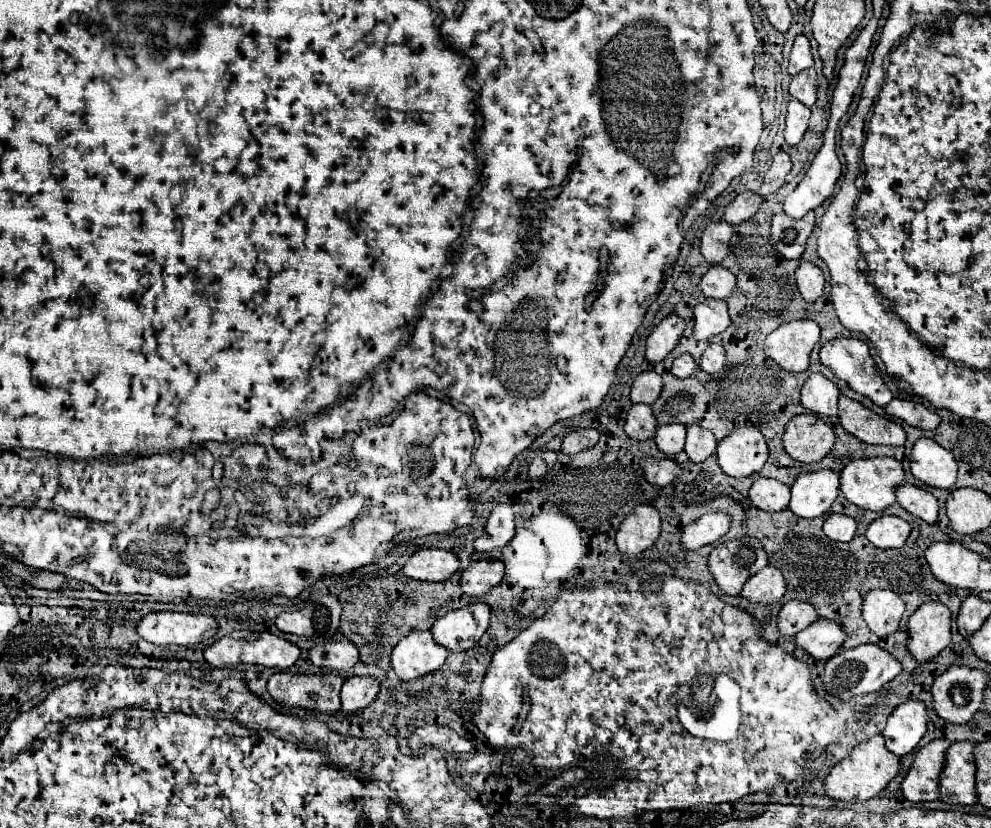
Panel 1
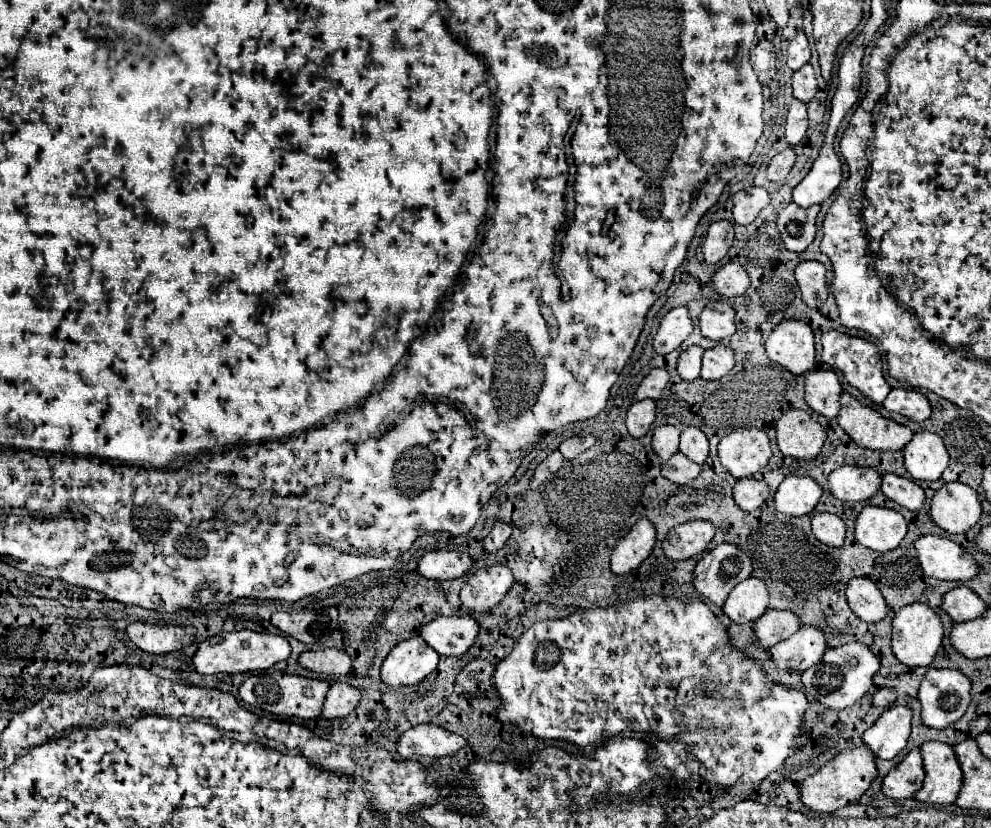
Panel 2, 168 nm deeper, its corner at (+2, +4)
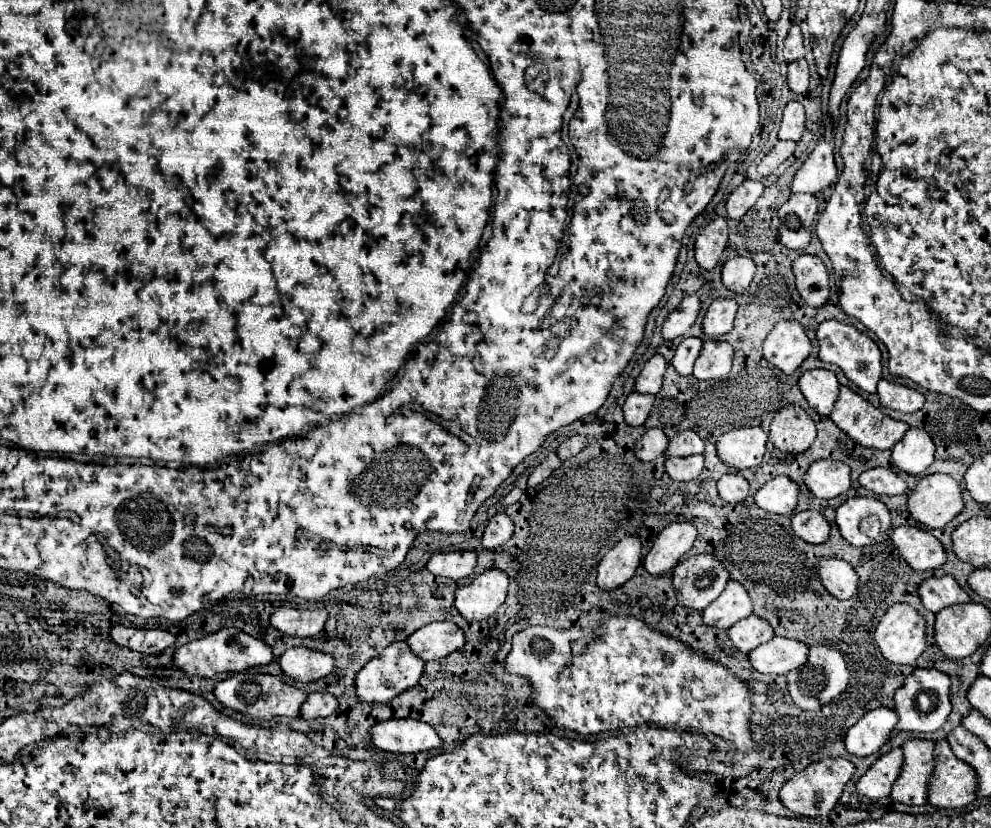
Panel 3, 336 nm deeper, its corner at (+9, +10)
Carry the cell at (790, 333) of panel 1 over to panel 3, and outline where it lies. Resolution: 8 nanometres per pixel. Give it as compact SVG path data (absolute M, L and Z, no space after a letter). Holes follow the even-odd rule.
M780 320L766 336L762 348L768 362L772 362L784 374L792 374L808 358L812 344L800 322Z

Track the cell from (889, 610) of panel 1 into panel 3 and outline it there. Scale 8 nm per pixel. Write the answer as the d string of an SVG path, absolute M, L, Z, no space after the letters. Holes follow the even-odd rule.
M822 560L820 578L826 590L838 600L848 600L858 590L858 574L844 560Z

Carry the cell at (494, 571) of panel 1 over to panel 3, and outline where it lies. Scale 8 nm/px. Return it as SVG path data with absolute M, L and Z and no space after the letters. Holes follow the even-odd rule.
M498 568L484 570L470 584L456 590L456 608L466 620L486 620L506 600L508 576Z

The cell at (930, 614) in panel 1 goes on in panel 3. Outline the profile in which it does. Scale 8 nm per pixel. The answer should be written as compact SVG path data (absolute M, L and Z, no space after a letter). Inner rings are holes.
M894 604L886 610L880 624L876 626L876 644L886 660L894 664L916 664L918 656L926 650L926 620L924 616L910 604Z

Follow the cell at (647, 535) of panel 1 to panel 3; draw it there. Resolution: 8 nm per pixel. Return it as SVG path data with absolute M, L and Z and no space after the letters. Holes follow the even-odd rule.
M638 536L622 538L598 564L598 586L618 588L628 578L634 576L638 564L642 562L642 542Z

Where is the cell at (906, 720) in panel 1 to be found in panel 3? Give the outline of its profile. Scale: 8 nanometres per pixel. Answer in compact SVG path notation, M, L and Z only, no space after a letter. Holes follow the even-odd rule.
M880 706L876 710L870 710L864 714L846 734L844 744L850 754L856 756L870 756L876 754L894 732L894 726L898 724L898 714L892 708Z

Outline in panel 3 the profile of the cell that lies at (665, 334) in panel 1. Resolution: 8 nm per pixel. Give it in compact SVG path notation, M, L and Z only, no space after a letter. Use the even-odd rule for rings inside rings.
M696 294L686 296L680 302L680 306L676 310L672 310L668 314L668 318L664 320L662 338L666 342L672 342L674 338L684 336L690 330L690 326L694 324L694 320L698 318L698 314L700 314L700 298Z

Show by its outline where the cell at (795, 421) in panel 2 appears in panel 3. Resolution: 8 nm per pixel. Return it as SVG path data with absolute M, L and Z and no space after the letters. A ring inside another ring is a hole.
M786 404L774 416L768 436L778 450L788 454L802 454L812 446L816 438L816 426L800 406Z

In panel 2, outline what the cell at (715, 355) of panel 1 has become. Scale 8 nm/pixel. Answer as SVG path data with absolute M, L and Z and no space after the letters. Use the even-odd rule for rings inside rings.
M715 346L705 350L703 354L703 366L701 366L701 378L705 380L719 380L725 374L729 374L735 366L733 350L729 346Z

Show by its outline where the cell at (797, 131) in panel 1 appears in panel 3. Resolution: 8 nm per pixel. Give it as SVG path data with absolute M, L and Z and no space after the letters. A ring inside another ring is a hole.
M788 102L780 124L780 140L800 140L804 132L804 106L800 102Z

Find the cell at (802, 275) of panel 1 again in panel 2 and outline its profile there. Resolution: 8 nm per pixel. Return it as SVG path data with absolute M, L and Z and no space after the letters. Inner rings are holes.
M815 260L799 262L799 266L795 268L795 278L805 304L809 308L821 308L829 296L825 266Z

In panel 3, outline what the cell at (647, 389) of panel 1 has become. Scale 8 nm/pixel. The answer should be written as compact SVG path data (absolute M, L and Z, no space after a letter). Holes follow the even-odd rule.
M654 354L642 368L634 390L640 394L658 394L662 386L662 376L666 370L666 360L660 354Z

